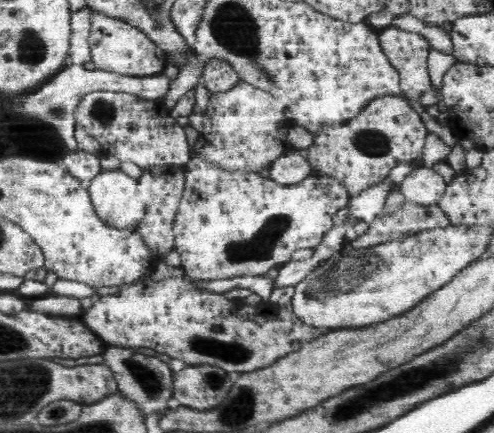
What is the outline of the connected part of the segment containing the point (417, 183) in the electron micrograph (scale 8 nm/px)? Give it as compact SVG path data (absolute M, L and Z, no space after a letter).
M418 166L399 184L399 191L406 201L421 206L436 205L444 196L446 180L432 167Z

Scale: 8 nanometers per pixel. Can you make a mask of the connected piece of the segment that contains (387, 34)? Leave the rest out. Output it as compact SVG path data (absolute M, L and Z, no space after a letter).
M394 25L379 30L378 38L383 54L399 72L402 95L418 102L420 96L432 86L427 63L431 50L429 39Z

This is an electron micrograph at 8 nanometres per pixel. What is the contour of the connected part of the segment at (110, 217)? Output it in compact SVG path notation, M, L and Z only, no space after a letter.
M120 169L105 170L90 180L90 199L93 200L94 210L97 215L111 227L123 229L136 227L146 214L146 206L150 204L152 194L148 189L143 189L137 178L122 172Z

